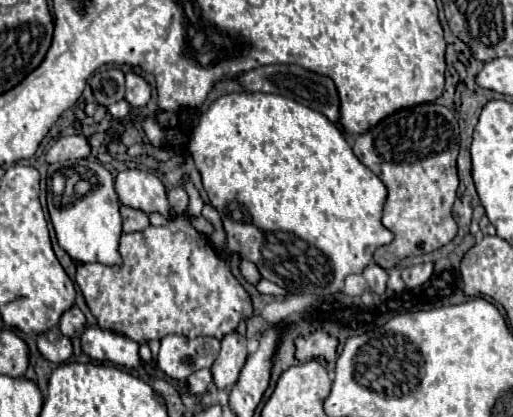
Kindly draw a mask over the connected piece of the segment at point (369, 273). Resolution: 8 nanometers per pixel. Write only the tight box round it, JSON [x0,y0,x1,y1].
[363,262,387,294]

